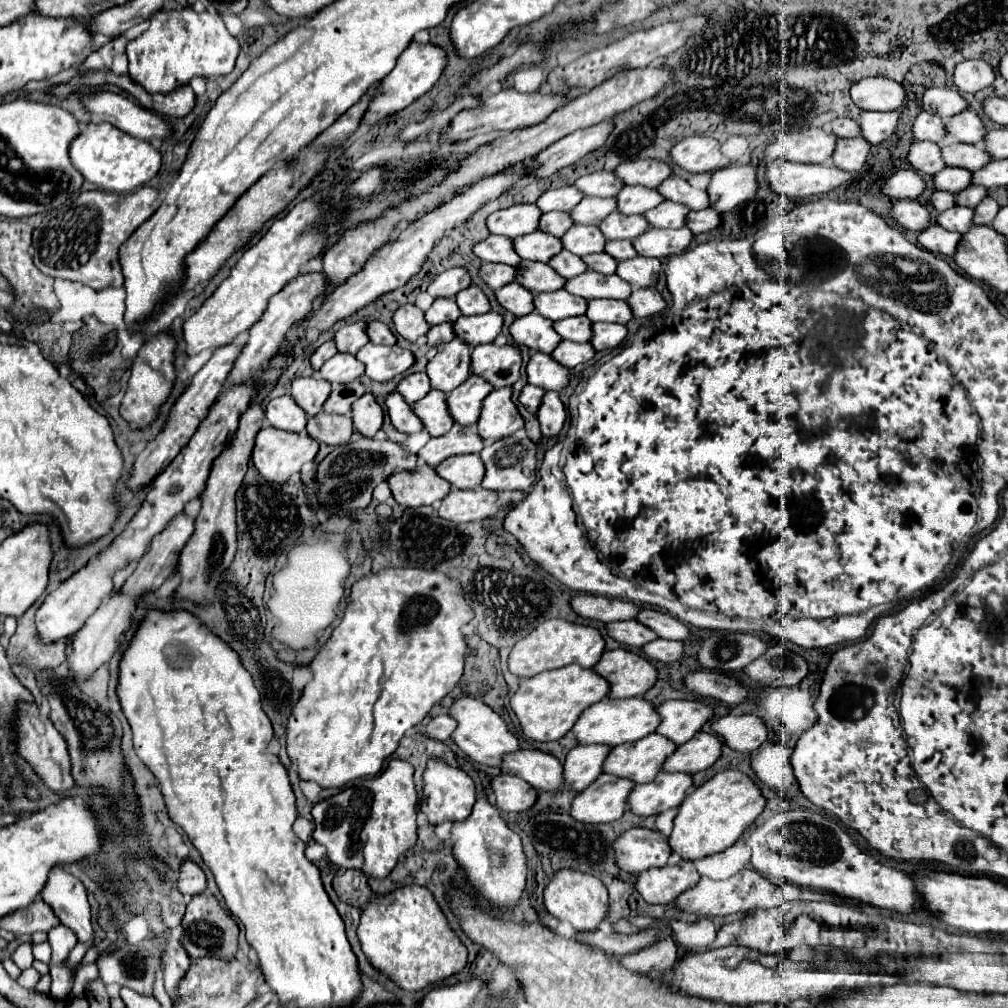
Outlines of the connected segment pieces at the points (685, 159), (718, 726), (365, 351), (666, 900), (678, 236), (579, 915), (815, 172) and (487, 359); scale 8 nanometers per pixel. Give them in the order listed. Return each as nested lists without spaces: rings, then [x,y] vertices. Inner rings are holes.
[[[711,136],[683,138],[669,150],[669,158],[687,172],[713,172],[729,164],[729,160],[721,154],[719,140]]]
[[[727,714],[711,724],[713,732],[723,738],[723,742],[737,752],[751,752],[757,750],[765,738],[767,738],[767,728],[761,718],[757,716],[747,716],[747,714]]]
[[[367,342],[355,358],[365,364],[365,376],[377,382],[387,382],[393,376],[403,374],[413,362],[413,354],[399,346],[375,346]]]
[[[681,862],[675,866],[649,868],[639,874],[635,890],[647,904],[671,904],[679,894],[697,884],[697,870],[693,862]]]
[[[649,228],[641,236],[635,238],[633,246],[641,256],[649,258],[667,258],[673,254],[681,254],[691,244],[691,230],[689,228],[677,228],[677,230],[659,230]]]
[[[559,870],[553,880],[547,884],[545,892],[545,908],[551,916],[557,920],[569,922],[577,932],[595,932],[599,924],[605,920],[607,910],[609,910],[609,898],[607,898],[607,888],[603,882],[591,874],[575,872],[575,870]]]
[[[773,160],[767,164],[765,178],[769,186],[787,198],[807,198],[813,194],[825,194],[841,186],[851,178],[835,166],[795,164],[787,160]]]
[[[481,344],[471,354],[471,374],[481,376],[493,388],[505,388],[517,382],[521,352],[517,346]]]

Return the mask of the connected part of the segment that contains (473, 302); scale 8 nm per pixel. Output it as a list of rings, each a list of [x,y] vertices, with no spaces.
[[[469,286],[465,290],[461,290],[457,294],[457,306],[461,310],[463,316],[473,316],[473,314],[483,314],[483,312],[489,312],[491,306],[489,306],[489,300],[487,296],[481,292],[479,286]]]

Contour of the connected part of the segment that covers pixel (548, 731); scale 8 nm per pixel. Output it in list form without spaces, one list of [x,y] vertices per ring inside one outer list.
[[[569,664],[561,670],[547,670],[533,678],[521,678],[519,688],[511,698],[511,708],[519,718],[521,730],[527,738],[537,742],[553,742],[563,738],[577,722],[577,716],[581,716],[581,712],[591,704],[603,700],[607,692],[609,682],[605,678],[601,678],[593,670]]]

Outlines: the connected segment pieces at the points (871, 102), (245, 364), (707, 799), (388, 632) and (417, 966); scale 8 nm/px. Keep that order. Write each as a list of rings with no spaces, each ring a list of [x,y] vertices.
[[[877,76],[877,78],[863,78],[851,88],[851,98],[861,110],[897,110],[905,100],[903,86],[895,80]]]
[[[307,272],[307,274],[301,274],[297,276],[295,280],[291,280],[279,294],[275,294],[271,300],[269,300],[269,306],[265,310],[265,314],[261,316],[261,320],[257,324],[253,324],[253,328],[249,330],[249,340],[247,344],[243,346],[239,358],[235,360],[235,366],[233,370],[229,372],[227,376],[227,386],[239,386],[239,384],[247,384],[251,380],[251,376],[261,370],[265,366],[267,360],[271,360],[283,340],[285,340],[285,334],[291,330],[291,326],[295,322],[299,322],[301,318],[305,318],[311,310],[313,310],[313,304],[317,302],[319,296],[323,296],[323,288],[327,286],[327,280],[323,276],[323,272]]]
[[[737,770],[719,772],[681,802],[673,832],[669,836],[671,852],[679,854],[683,860],[699,860],[723,852],[737,842],[737,838],[745,832],[747,826],[755,822],[763,808],[765,798],[753,780]]]
[[[385,568],[377,574],[369,574],[365,578],[361,578],[359,582],[353,584],[351,588],[351,596],[345,608],[345,616],[341,620],[341,624],[333,630],[331,638],[327,640],[327,644],[321,648],[321,652],[313,658],[313,662],[309,664],[313,678],[311,682],[303,688],[303,694],[299,698],[299,702],[293,706],[293,712],[287,720],[287,754],[291,758],[291,762],[297,766],[297,774],[299,780],[303,782],[317,782],[321,788],[345,788],[349,782],[357,780],[357,778],[367,778],[367,776],[377,776],[385,764],[385,760],[397,750],[399,740],[403,738],[403,734],[417,726],[433,708],[435,702],[439,702],[443,696],[447,696],[455,684],[459,682],[459,678],[463,676],[463,658],[465,658],[465,640],[461,634],[461,628],[473,618],[473,612],[469,608],[469,604],[465,602],[463,590],[461,586],[443,576],[437,570],[423,570],[423,568]]]
[[[403,886],[395,888],[387,894],[383,894],[379,900],[371,900],[361,910],[361,922],[357,928],[357,938],[361,942],[361,950],[371,962],[371,966],[385,976],[389,976],[399,988],[407,992],[423,990],[431,984],[439,984],[447,980],[449,976],[461,972],[467,962],[467,948],[461,944],[461,940],[455,936],[455,932],[449,928],[447,918],[439,910],[433,894],[423,886]]]

